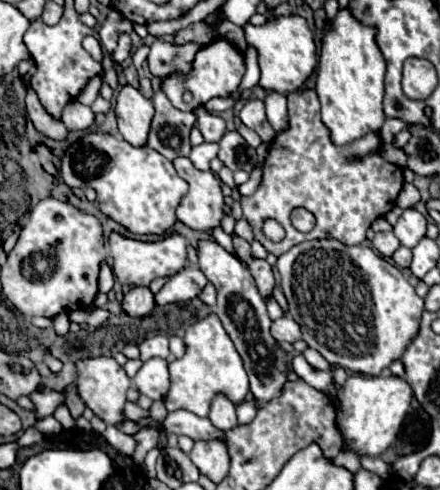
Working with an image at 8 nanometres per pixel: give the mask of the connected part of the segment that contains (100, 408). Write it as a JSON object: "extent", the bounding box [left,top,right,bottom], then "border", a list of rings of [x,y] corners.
{"extent":[75,357,129,425],"border":[[[93,357],[93,359],[79,359],[75,363],[77,367],[77,393],[85,401],[85,405],[101,417],[109,425],[119,425],[123,421],[123,405],[125,405],[125,393],[129,389],[129,377],[125,369],[111,357]]]}

